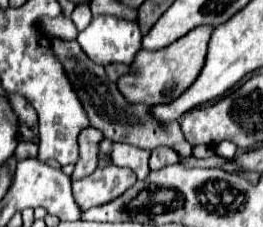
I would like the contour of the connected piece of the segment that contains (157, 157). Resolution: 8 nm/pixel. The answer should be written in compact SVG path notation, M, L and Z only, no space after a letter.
M159 146L151 152L151 160L149 160L149 166L151 170L157 170L157 168L163 168L163 166L169 166L169 164L177 164L179 162L179 154L169 148L169 146Z

